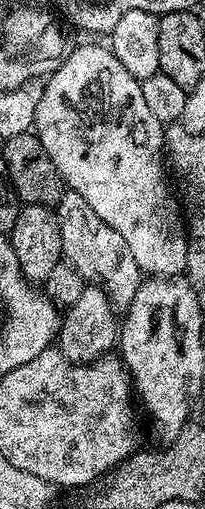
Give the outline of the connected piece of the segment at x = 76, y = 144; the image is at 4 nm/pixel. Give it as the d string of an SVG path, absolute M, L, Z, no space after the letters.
M102 43L71 47L62 65L50 73L45 84L46 89L37 97L32 128L44 150L48 150L48 158L56 162L56 170L62 176L63 185L69 191L80 194L96 218L100 218L112 230L116 230L120 238L124 238L129 259L139 273L150 278L174 278L185 273L188 229L164 167L164 125L156 118L156 114L152 114L152 110L148 110L141 83L128 74L124 66L120 66L113 52Z

